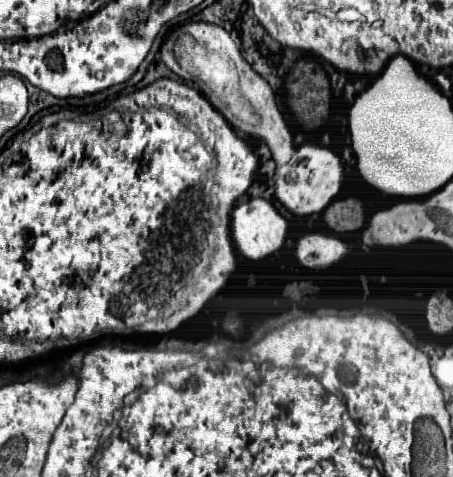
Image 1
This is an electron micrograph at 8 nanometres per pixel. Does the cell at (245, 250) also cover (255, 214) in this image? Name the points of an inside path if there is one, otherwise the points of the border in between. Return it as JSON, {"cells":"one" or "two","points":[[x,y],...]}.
{"cells":"one","points":[[252,232]]}

